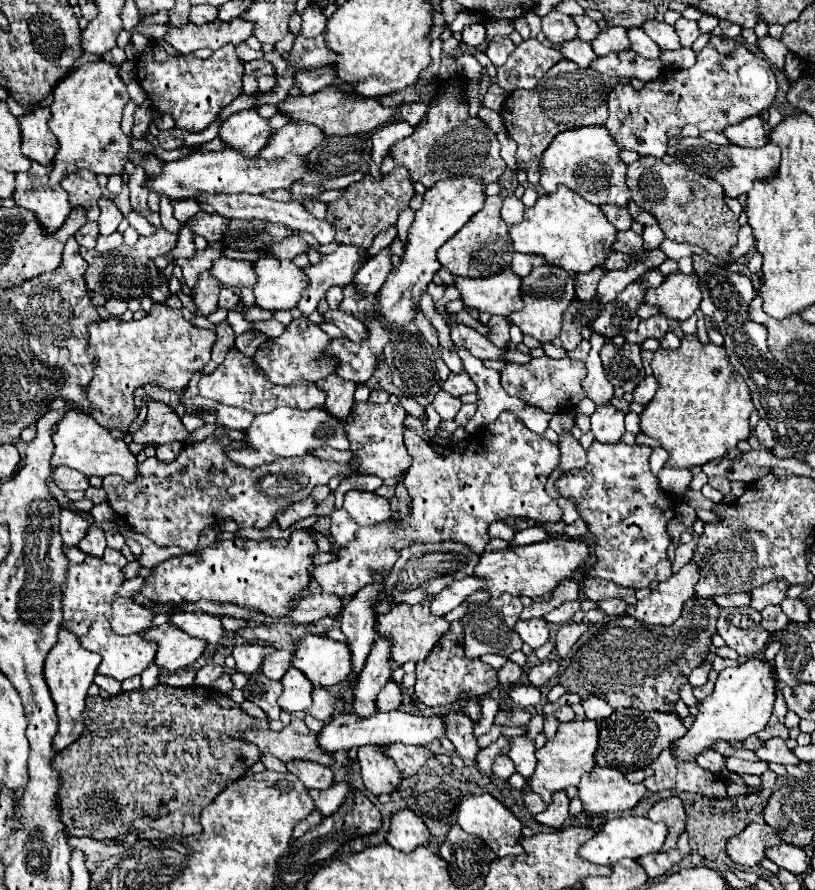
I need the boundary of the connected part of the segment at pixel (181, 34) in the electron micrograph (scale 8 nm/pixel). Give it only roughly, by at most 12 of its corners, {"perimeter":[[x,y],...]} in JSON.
{"perimeter":[[242,18],[170,28],[180,54],[246,42],[254,26]]}

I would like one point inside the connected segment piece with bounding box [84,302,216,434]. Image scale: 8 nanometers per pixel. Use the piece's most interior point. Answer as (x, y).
(163, 349)

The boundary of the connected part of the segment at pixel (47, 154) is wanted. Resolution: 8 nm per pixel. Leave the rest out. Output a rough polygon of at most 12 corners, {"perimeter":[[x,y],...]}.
{"perimeter":[[50,110],[18,120],[22,154],[50,166],[58,140],[48,128]]}

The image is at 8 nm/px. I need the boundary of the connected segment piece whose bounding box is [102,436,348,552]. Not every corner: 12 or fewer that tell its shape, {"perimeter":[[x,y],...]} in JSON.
{"perimeter":[[224,436],[106,476],[110,508],[158,546],[204,528],[264,530],[346,464],[242,468]]}

